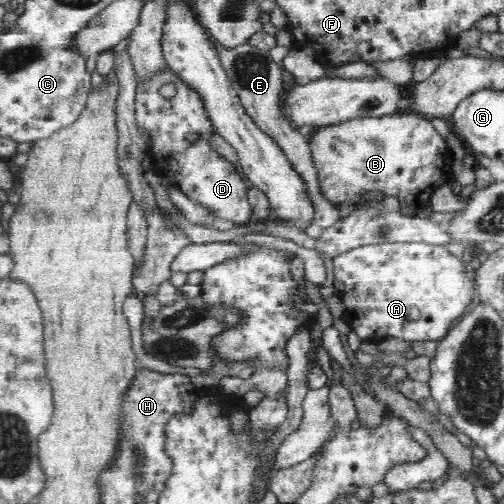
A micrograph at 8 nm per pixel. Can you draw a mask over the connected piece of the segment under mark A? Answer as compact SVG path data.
M380 242L359 246L333 258L338 294L346 304L342 319L367 342L379 344L388 337L413 341L444 339L452 322L460 318L476 297L472 275L468 275L462 259L448 252L443 245L425 242Z

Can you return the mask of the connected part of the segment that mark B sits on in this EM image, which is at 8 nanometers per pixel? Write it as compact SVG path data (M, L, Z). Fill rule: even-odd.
M405 107L383 117L350 118L315 128L309 147L313 165L316 167L316 184L320 189L320 196L336 209L342 202L349 202L351 208L355 208L366 192L382 192L384 196L396 196L400 201L400 208L419 211L429 206L434 190L455 179L452 173L453 158L446 139L435 129L431 119L419 111Z

